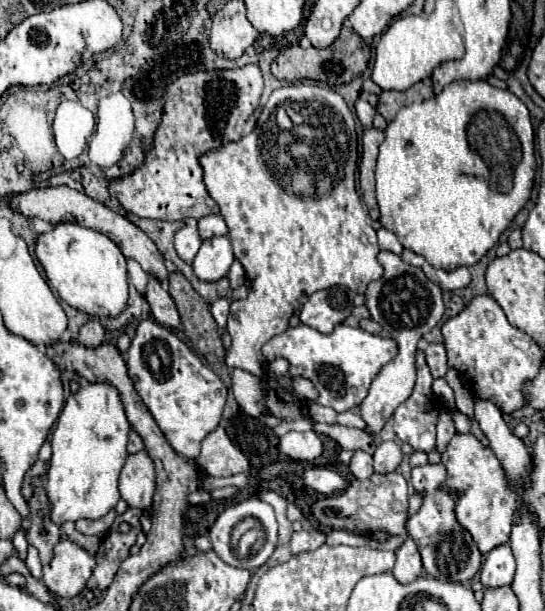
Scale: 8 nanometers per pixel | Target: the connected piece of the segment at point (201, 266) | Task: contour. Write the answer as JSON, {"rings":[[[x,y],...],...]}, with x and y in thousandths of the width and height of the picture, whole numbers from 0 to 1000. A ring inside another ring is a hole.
{"rings":[[[417,385],[372,394],[369,408],[354,424],[354,444],[369,460],[402,460],[417,450],[428,430],[424,394]]]}

